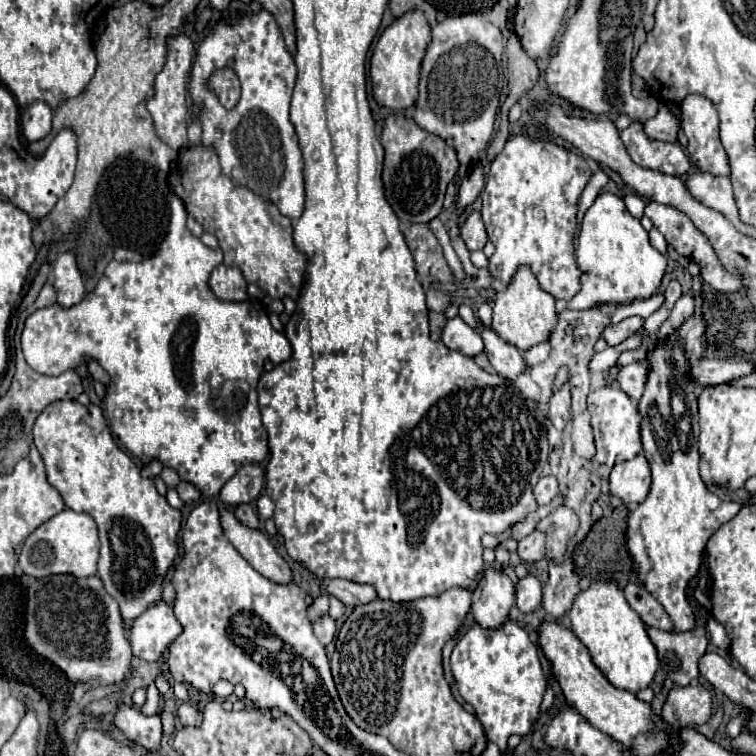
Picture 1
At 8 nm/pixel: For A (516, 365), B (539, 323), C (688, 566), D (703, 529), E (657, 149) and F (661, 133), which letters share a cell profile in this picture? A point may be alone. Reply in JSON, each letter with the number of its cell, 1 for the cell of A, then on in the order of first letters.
{"A":1,"B":2,"C":3,"D":3,"E":4,"F":5}

